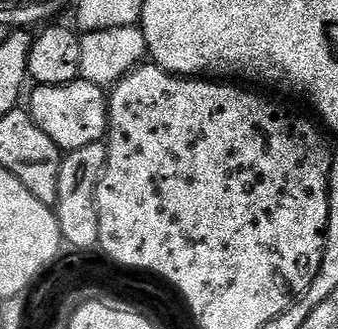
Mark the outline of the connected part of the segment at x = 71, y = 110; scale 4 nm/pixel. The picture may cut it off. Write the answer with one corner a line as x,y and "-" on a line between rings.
79,79
63,85
34,85
31,90
28,104
30,118
40,131
44,131
44,135
48,135
48,139
52,139
52,143
56,143
58,149
71,153
105,138
110,122
110,104
103,86

